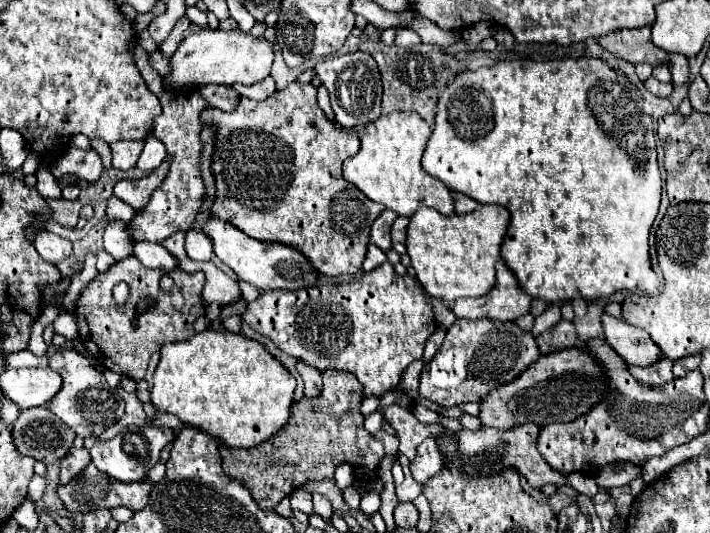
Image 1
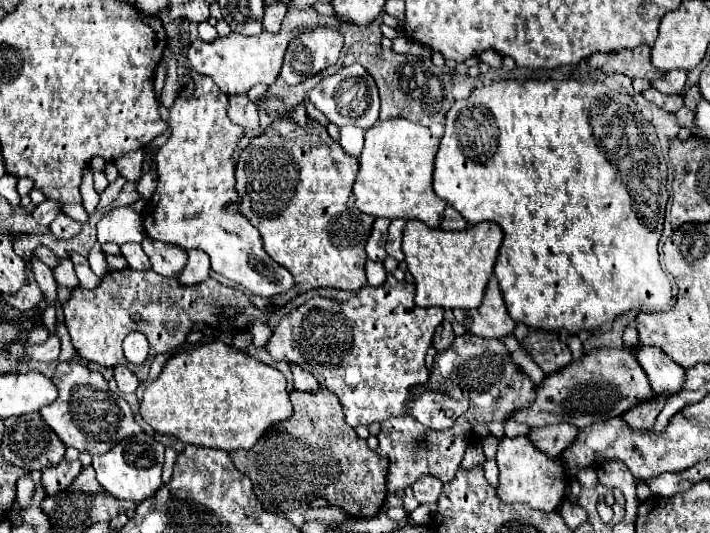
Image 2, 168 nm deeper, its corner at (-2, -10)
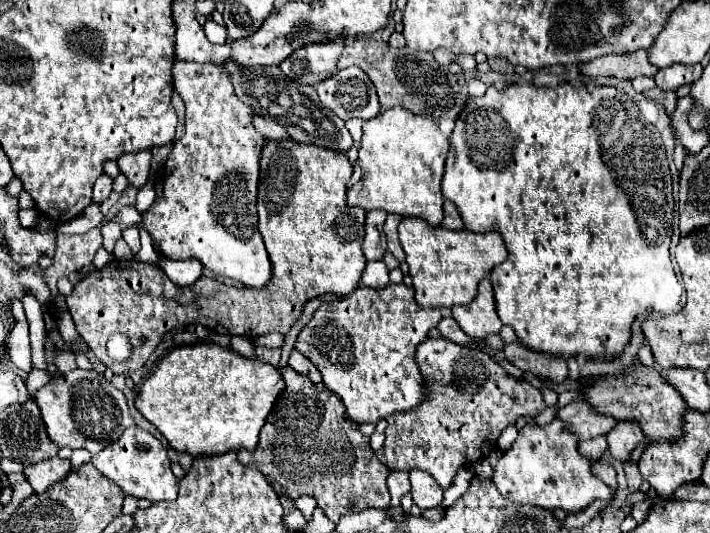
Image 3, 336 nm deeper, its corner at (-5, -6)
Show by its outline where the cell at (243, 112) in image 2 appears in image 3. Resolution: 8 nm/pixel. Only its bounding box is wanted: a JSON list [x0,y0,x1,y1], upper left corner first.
[253,117,289,139]

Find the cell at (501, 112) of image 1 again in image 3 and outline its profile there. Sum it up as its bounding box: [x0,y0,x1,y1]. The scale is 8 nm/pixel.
[441,83,683,361]

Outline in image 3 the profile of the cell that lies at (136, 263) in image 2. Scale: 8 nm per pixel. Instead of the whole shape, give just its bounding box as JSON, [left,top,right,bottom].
[123,227,139,253]

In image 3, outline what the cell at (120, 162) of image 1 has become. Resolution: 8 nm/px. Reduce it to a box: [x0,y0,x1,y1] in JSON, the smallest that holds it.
[117,151,151,189]

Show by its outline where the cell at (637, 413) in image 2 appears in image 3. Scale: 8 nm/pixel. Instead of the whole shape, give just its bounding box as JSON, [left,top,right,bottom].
[607,421,643,461]

